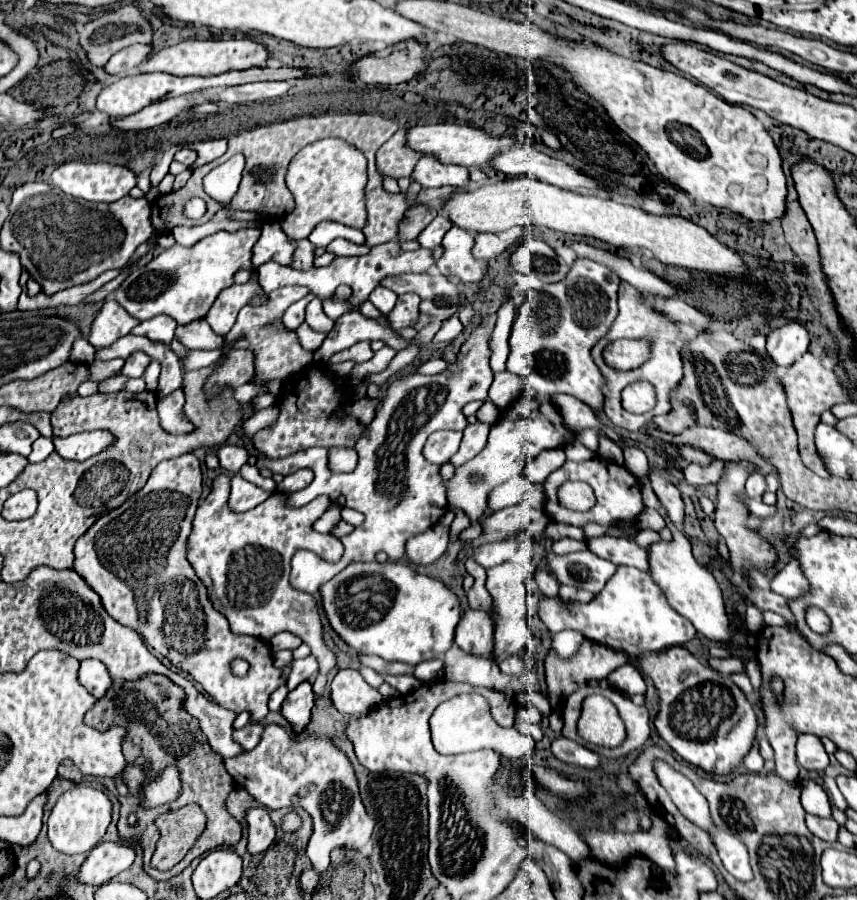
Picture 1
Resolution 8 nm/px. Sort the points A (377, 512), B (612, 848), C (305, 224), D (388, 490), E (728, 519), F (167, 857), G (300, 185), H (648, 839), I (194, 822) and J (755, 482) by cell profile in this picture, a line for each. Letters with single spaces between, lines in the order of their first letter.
A D
B H
C G
E
F I
J

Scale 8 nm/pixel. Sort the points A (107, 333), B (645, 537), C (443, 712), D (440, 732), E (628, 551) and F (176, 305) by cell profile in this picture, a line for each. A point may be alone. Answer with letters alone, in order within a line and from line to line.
A
B
C D
E
F

